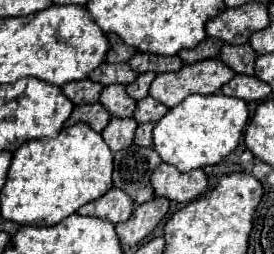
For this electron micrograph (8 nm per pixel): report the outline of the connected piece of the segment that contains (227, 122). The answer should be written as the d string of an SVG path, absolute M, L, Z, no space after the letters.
M190 95L178 107L172 107L154 127L154 149L164 163L178 167L180 171L192 171L206 165L220 163L232 153L248 123L246 101L238 97L214 95Z

